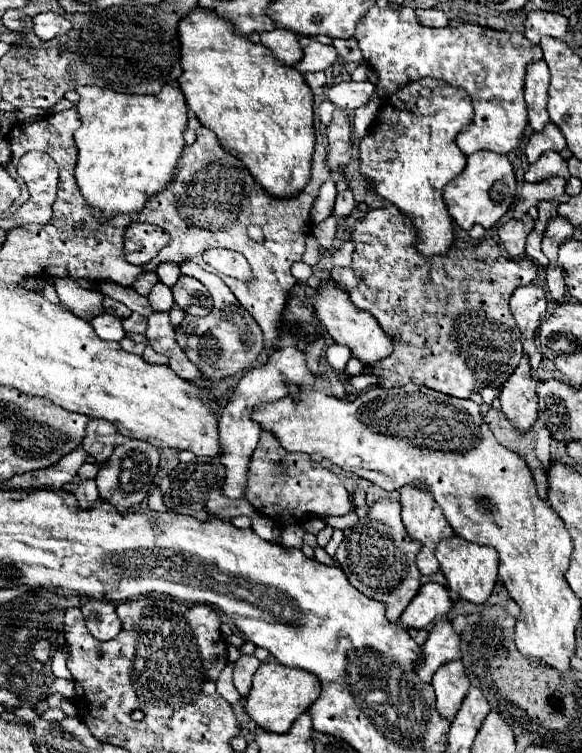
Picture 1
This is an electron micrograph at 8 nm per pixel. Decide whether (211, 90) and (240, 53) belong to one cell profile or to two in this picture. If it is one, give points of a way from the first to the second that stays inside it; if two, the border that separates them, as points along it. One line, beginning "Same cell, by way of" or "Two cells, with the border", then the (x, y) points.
Same cell, by way of (214, 61)

